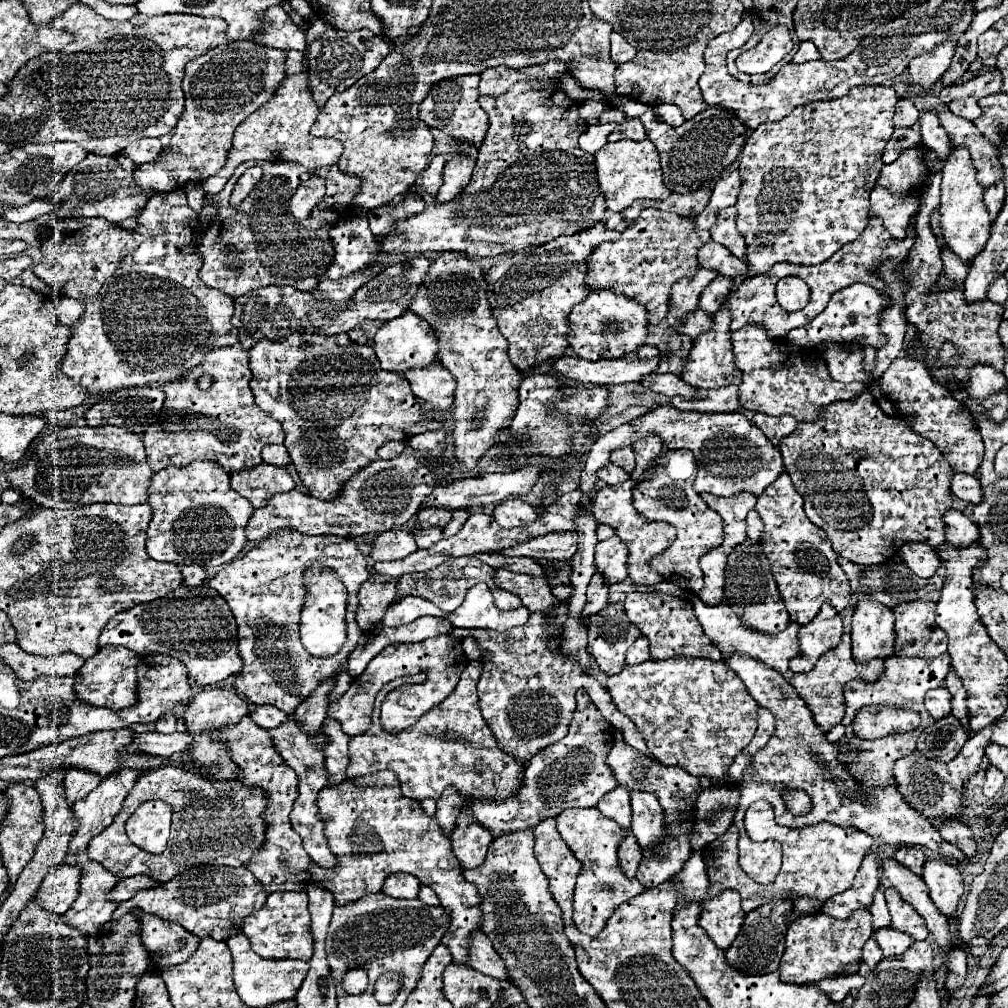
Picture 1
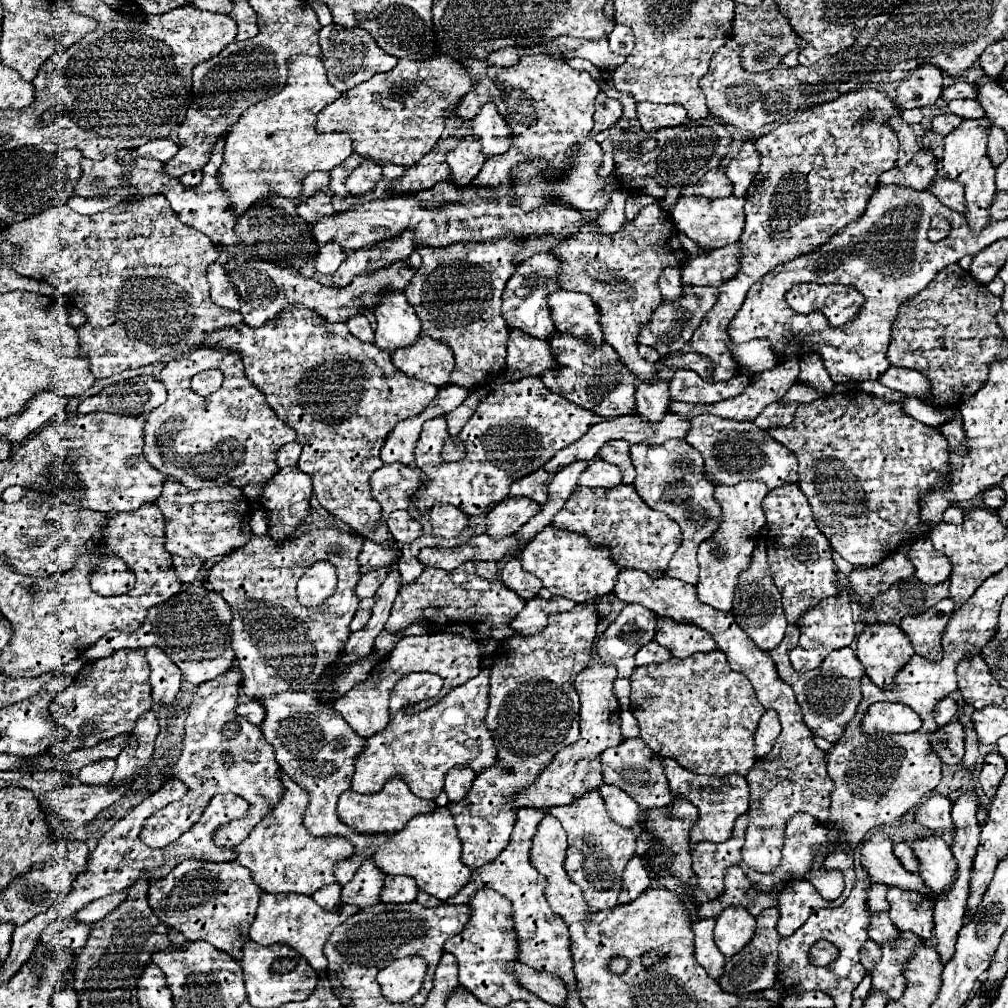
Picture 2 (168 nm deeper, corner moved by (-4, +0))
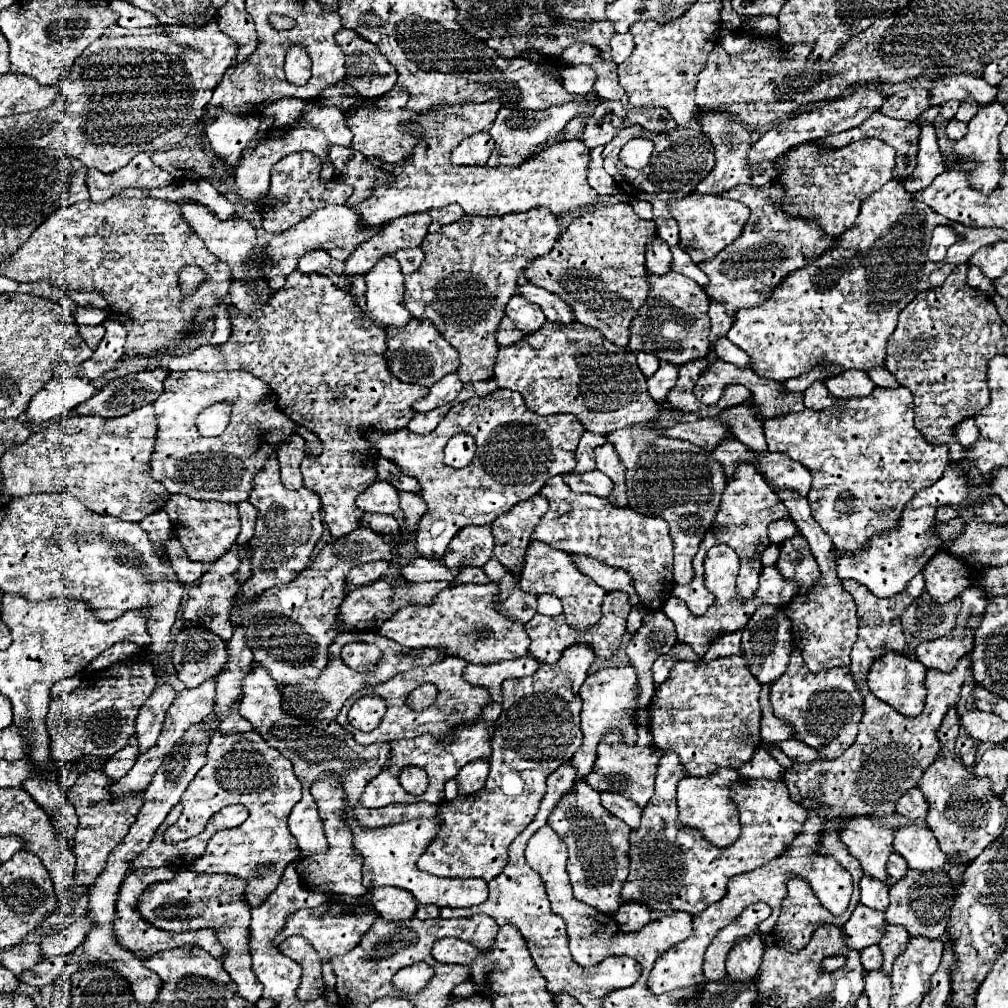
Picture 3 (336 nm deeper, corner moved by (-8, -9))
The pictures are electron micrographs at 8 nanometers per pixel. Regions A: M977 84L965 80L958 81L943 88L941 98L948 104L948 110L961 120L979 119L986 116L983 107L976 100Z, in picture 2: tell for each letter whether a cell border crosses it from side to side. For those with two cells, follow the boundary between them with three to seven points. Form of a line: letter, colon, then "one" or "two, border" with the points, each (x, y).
A: two, border (975, 99), (954, 98), (947, 103)

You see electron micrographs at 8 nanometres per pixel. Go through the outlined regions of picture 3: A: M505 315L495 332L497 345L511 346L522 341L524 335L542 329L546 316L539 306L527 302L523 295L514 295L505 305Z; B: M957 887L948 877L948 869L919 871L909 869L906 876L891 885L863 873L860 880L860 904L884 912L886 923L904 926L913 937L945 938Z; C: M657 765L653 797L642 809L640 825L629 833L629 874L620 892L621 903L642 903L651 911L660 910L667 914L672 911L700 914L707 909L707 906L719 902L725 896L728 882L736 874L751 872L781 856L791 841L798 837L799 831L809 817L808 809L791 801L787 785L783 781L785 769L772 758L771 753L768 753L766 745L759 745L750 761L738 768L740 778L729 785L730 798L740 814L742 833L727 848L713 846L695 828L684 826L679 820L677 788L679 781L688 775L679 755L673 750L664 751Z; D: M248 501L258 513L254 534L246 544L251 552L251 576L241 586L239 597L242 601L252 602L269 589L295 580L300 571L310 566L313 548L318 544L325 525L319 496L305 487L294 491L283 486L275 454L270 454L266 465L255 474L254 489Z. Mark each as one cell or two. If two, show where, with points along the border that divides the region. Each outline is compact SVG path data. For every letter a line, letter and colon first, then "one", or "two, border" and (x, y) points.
A: two, border (506, 314), (514, 324), (524, 334)
B: two, border (890, 885), (888, 888), (889, 903), (884, 911)
C: two, border (740, 777), (764, 777), (782, 780)
D: one

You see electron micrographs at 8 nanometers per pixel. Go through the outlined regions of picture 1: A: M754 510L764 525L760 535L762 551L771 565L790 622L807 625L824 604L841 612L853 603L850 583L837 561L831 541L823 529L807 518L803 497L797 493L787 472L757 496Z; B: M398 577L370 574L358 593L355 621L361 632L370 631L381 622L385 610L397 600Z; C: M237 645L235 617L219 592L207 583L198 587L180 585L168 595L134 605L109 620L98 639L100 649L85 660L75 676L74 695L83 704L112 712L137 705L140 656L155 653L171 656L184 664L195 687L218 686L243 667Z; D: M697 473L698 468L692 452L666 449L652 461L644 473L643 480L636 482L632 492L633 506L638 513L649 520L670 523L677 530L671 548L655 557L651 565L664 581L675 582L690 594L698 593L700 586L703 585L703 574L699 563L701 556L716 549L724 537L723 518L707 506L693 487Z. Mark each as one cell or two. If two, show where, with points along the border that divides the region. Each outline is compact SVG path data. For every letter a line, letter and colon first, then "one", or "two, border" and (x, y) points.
A: one
B: one
C: two, border (100, 648), (106, 645), (126, 646), (139, 656)
D: one

